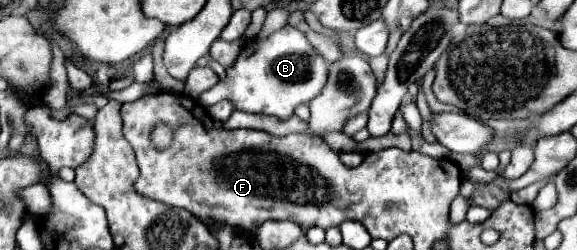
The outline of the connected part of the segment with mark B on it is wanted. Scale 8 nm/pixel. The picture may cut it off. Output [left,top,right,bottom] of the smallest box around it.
[198,26,328,118]

